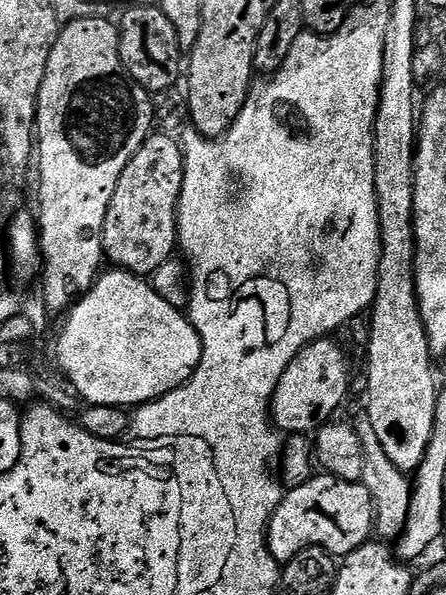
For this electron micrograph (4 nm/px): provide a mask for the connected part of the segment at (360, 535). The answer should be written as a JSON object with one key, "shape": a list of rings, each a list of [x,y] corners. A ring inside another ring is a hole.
{"shape":[[[318,473],[304,485],[291,487],[283,494],[282,504],[270,518],[266,542],[270,545],[272,557],[278,560],[279,564],[285,565],[292,557],[296,557],[296,553],[300,553],[306,547],[322,547],[335,557],[351,555],[356,549],[371,542],[374,534],[374,502],[365,483],[353,483],[338,479],[335,475]]]}

